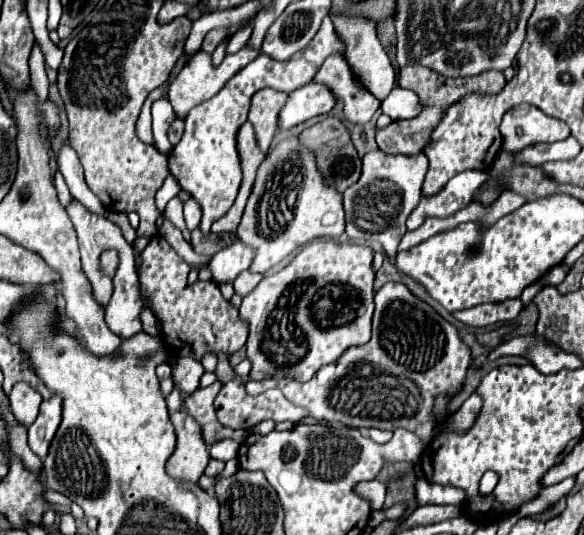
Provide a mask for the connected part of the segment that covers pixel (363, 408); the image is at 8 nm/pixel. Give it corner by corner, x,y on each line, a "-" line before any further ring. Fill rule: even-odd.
386,282
374,296
376,310
372,318
372,338
368,344
350,348
348,354
344,354
336,364
322,368
320,374
316,374
312,380
304,384
296,384
290,378
266,378
260,382
248,380
246,392
250,396
258,396
264,390
280,388
282,394
296,406
302,406
308,410
308,414
316,420
328,420
328,422
340,422
344,426
376,426
384,430
394,430
398,426
408,428
412,432
416,430
432,430
434,418
434,398
442,392
458,392
464,384
464,378
470,368
470,348
458,338
456,328
444,320
430,304
416,298
402,282

